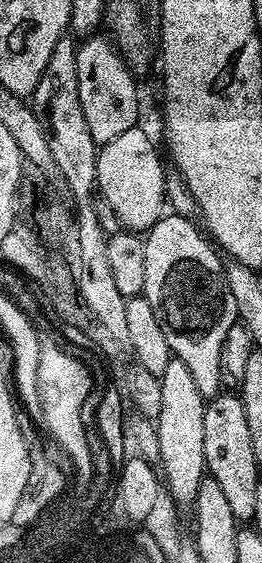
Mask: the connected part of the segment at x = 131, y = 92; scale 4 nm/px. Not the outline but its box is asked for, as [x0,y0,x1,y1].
[77,35,141,147]

